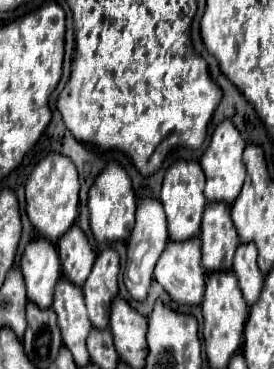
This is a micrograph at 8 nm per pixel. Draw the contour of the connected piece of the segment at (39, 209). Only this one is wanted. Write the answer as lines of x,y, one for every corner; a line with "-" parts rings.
50,153
32,169
26,181
26,213
34,229
48,241
56,243
56,239
74,225
78,217
78,189
78,171
66,155

